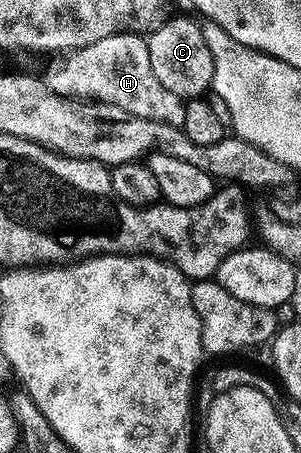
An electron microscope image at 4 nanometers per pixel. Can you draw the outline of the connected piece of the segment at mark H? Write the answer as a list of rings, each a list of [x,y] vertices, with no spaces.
[[[119,32],[117,36],[102,38],[102,42],[94,42],[90,46],[73,48],[67,54],[57,55],[48,64],[48,69],[42,72],[42,79],[46,87],[54,94],[75,96],[81,100],[100,100],[103,104],[118,106],[138,118],[150,118],[154,122],[166,122],[175,128],[184,126],[185,101],[178,98],[178,94],[170,94],[154,70],[150,67],[150,50],[148,41],[143,35],[134,32]]]

